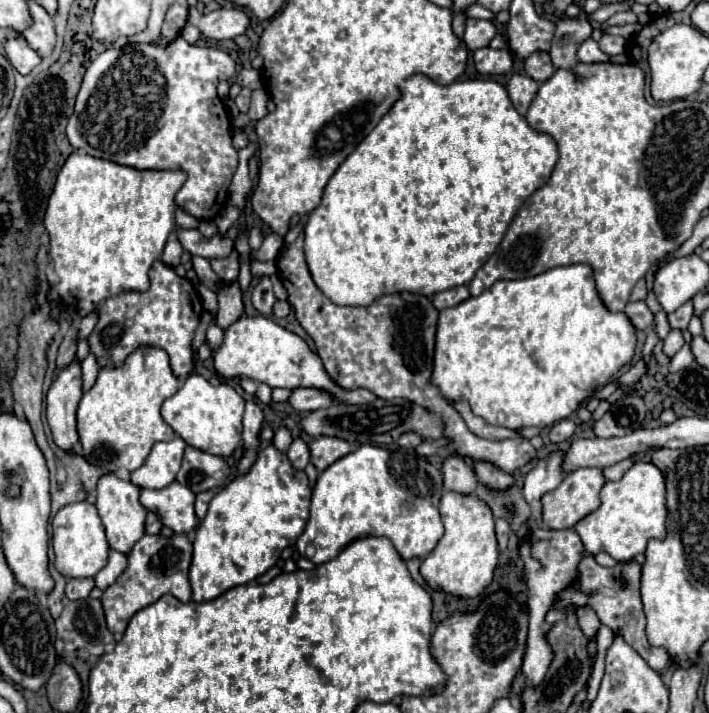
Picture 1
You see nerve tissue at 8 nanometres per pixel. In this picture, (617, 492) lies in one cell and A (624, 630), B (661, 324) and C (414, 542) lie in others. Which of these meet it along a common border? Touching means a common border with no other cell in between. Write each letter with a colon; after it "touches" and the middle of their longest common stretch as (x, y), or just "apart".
A: touches (625, 560)
B: apart
C: apart

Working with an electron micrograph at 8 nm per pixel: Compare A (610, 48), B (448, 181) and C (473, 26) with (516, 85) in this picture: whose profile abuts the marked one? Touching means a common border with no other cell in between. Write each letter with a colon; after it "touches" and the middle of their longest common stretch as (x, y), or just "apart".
A: apart
B: touches (512, 103)
C: apart

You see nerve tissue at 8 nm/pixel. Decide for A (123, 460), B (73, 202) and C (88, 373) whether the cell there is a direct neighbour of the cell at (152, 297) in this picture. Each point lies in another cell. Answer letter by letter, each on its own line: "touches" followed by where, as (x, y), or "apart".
A: touches (148, 346)
B: touches (131, 291)
C: touches (95, 360)

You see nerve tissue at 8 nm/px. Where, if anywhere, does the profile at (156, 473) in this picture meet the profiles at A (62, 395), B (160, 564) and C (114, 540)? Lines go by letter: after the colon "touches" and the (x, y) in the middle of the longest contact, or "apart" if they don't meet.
A: apart
B: apart
C: touches (133, 483)

